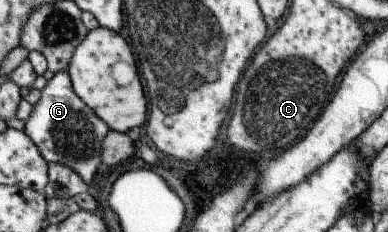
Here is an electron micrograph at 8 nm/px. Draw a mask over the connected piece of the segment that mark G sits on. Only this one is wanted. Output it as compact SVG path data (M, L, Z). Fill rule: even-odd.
M57 72L46 81L40 90L37 103L24 122L22 131L47 163L58 163L68 167L80 175L86 185L91 183L101 163L102 139L110 129L75 95L66 72Z

